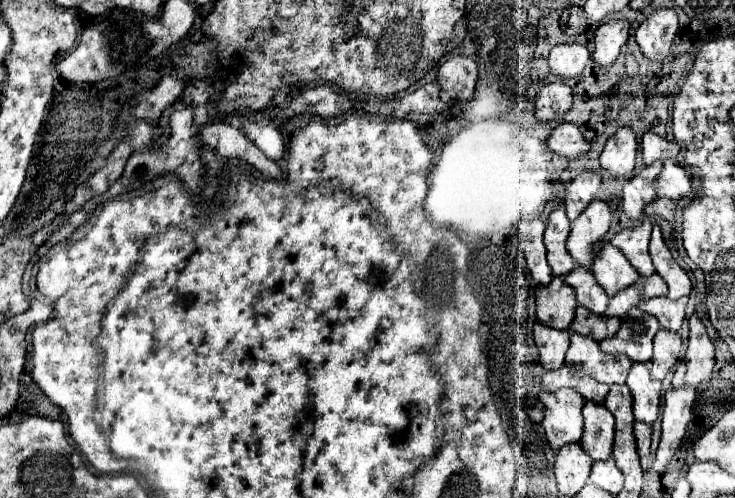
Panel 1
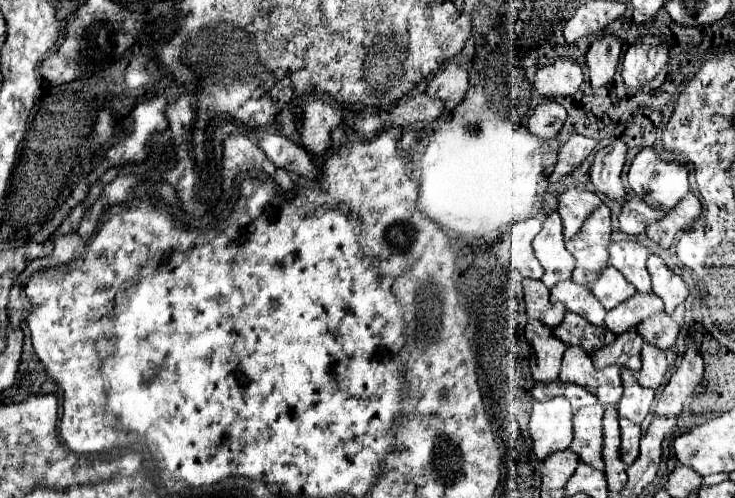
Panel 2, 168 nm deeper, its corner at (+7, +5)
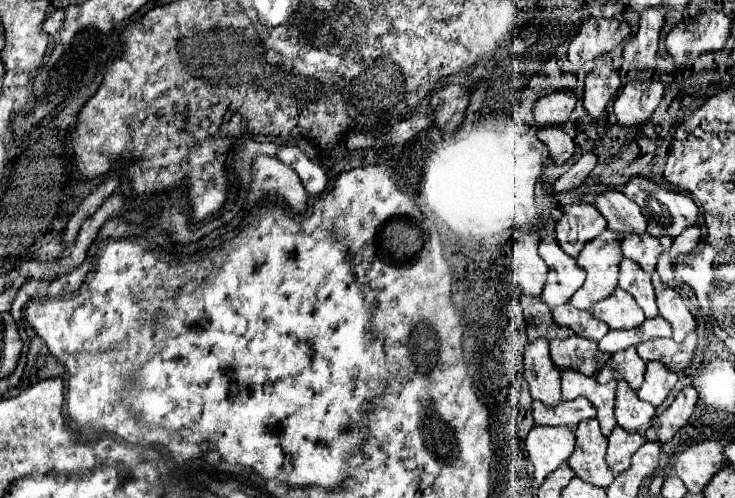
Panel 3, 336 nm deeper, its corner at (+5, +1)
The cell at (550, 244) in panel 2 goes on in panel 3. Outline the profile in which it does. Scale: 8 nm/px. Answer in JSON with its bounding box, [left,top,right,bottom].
[539,233,585,307]

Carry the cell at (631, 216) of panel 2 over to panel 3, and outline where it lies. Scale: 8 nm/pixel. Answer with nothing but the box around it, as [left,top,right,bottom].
[621,233,671,271]

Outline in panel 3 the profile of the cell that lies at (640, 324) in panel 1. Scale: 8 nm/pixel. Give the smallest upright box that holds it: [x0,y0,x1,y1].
[595,347,645,389]

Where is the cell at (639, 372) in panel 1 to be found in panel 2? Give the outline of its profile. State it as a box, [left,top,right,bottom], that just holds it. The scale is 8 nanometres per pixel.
[617,367,653,425]

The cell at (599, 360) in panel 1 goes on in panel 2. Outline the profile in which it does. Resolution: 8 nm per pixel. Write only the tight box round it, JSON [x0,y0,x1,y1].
[559,347,623,407]

